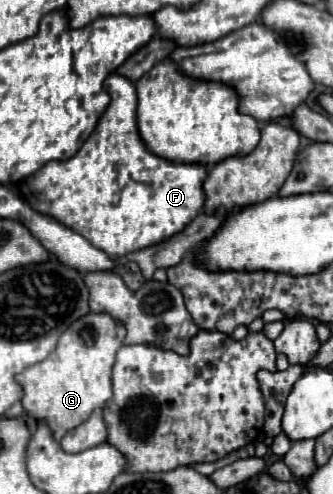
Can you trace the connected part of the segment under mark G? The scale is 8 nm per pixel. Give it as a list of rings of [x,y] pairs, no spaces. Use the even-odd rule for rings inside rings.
[[[89,312],[83,318],[75,320],[61,336],[55,352],[45,360],[25,368],[17,374],[17,382],[23,386],[23,408],[31,418],[43,418],[51,426],[57,440],[61,440],[69,430],[81,426],[89,420],[95,408],[101,408],[111,396],[111,372],[113,360],[123,346],[125,326],[121,320],[101,312]]]

